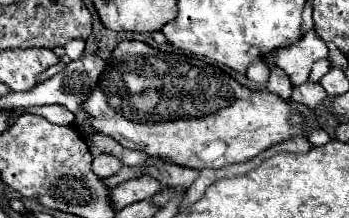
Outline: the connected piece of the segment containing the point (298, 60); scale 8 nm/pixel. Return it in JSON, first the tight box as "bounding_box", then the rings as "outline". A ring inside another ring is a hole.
{"bounding_box":[273,28,329,84],"outline":[[[311,28],[297,44],[289,46],[287,50],[277,50],[273,54],[273,62],[289,74],[291,84],[303,84],[309,80],[313,62],[327,56],[329,56],[329,50],[325,42],[317,36],[315,28]]]}

